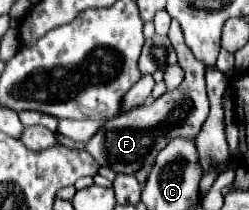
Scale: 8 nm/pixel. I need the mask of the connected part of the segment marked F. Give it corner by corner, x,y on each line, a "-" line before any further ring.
172,19
168,37
178,53
178,63
184,69
186,77
180,87
166,91
162,97
154,99
148,105
138,105
110,121
106,121
98,133
86,143
86,151
104,167
110,167
114,173
136,173
144,161
156,159
156,153
164,149
170,137
190,137
194,139
200,133
200,125
208,117
208,97
206,97
206,83
204,83
204,69
202,61
196,61
194,53
188,49
182,37
182,29
178,21

